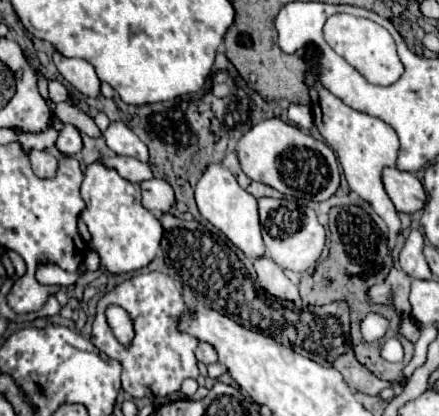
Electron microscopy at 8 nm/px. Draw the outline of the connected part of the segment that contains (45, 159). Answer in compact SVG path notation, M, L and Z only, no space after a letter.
M29 150L29 160L33 164L33 172L39 178L53 178L57 174L57 158L51 156L49 152Z

